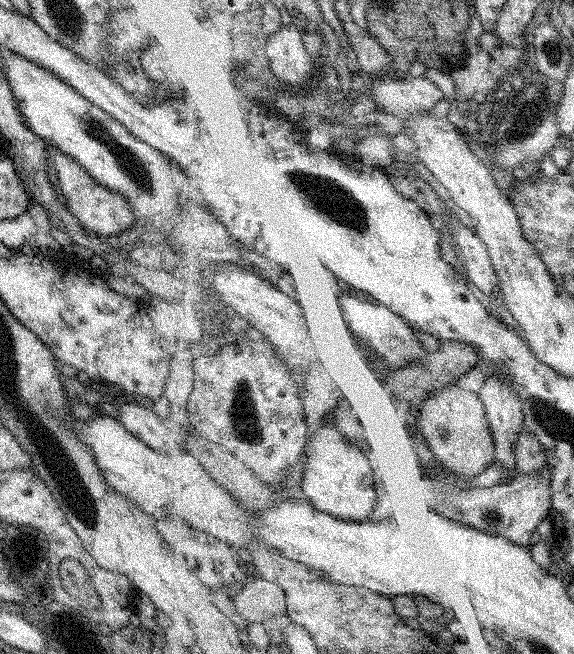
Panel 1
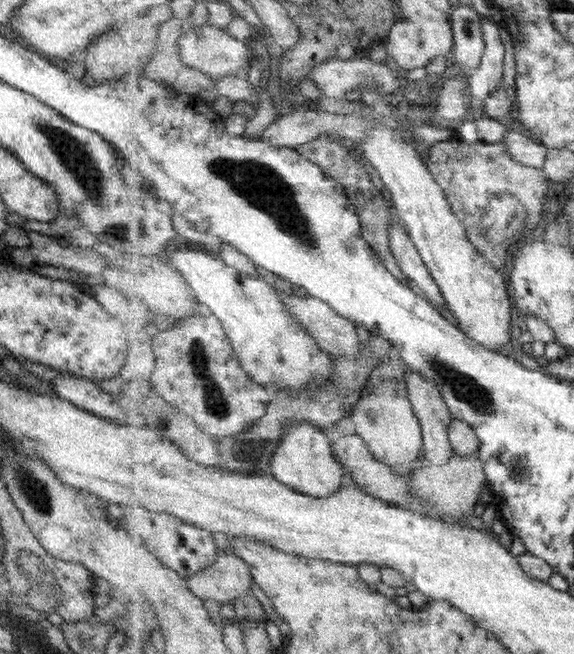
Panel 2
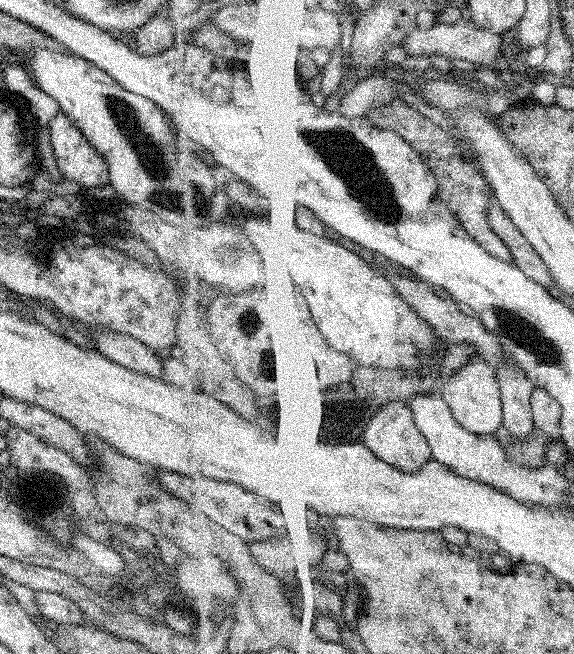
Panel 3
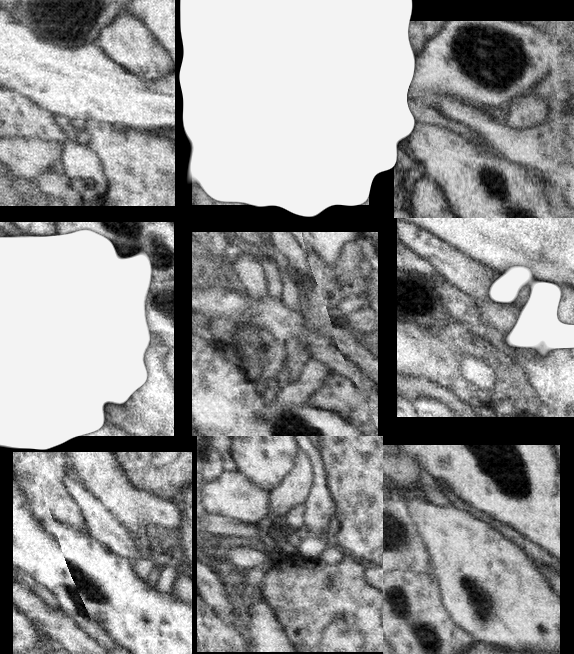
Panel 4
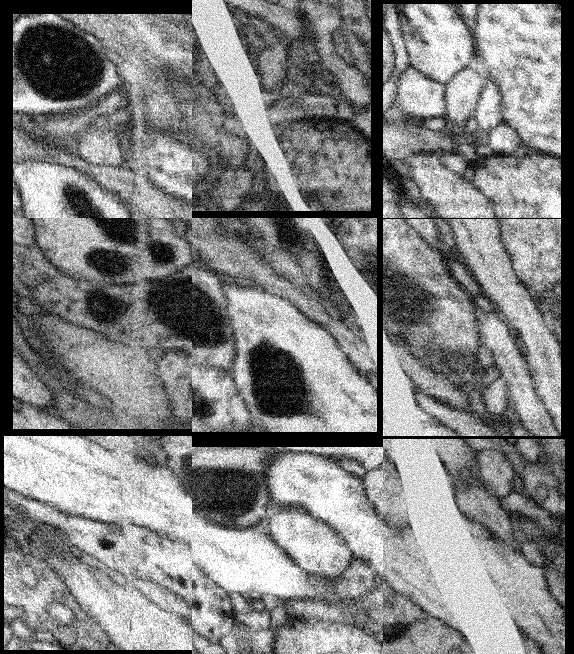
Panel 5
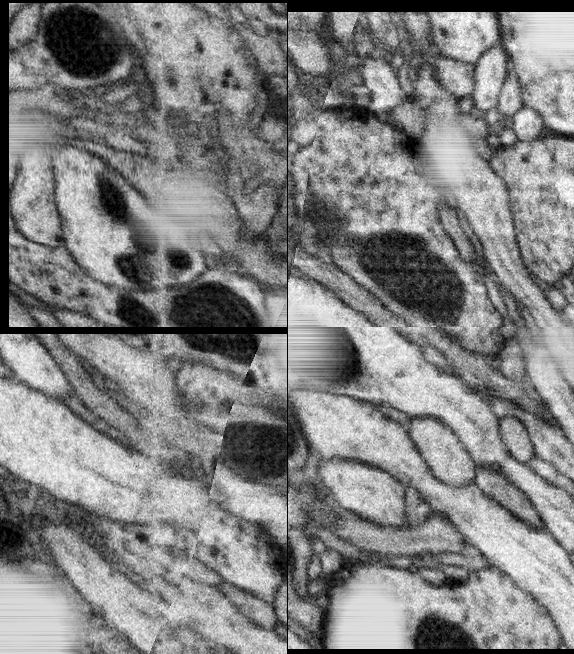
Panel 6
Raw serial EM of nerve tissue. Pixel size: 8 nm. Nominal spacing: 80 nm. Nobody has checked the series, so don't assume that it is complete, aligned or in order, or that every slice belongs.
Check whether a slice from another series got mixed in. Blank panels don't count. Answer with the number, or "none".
none

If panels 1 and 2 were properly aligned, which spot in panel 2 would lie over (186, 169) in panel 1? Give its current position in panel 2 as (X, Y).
(125, 150)

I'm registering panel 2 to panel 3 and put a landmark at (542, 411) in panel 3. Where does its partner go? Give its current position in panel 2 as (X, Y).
(466, 446)

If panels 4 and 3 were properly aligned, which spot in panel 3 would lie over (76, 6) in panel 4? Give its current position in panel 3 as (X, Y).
(344, 408)

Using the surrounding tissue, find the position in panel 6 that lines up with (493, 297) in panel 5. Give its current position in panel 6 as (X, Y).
(504, 286)

